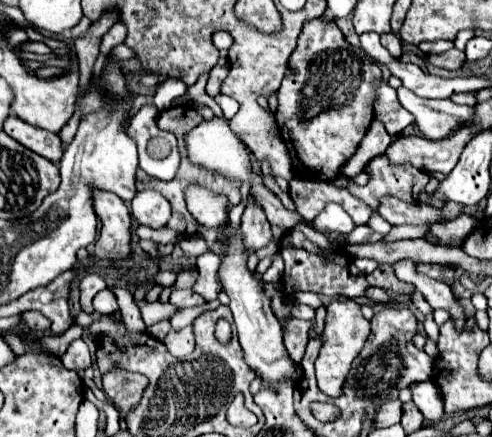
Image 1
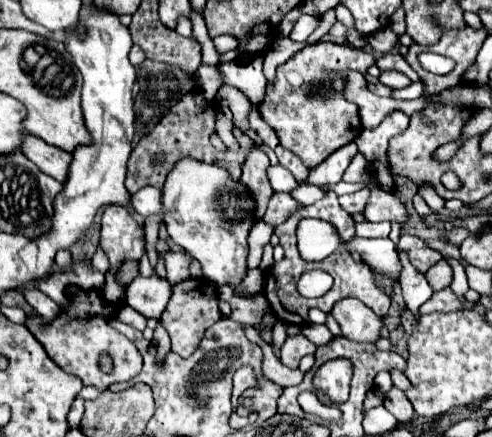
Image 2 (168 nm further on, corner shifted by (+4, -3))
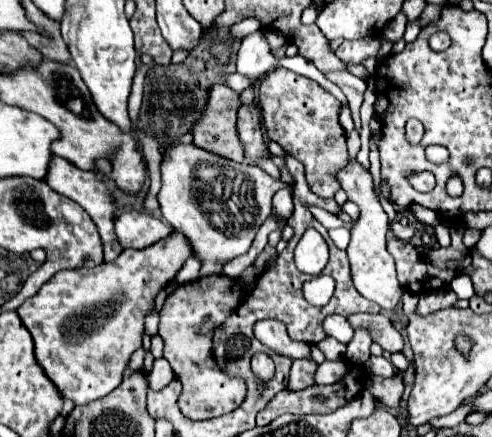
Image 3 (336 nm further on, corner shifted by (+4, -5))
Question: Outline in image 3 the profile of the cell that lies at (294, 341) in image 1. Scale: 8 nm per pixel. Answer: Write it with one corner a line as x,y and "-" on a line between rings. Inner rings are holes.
294,360
286,390
294,392
294,390
304,390
308,386
314,386
316,384
314,382
316,368
318,368
318,364
314,360

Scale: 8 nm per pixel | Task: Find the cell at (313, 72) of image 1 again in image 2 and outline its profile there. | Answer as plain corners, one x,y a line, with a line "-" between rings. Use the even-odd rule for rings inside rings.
314,42
276,68
276,80
268,84
266,98
258,110
264,122
278,134
280,144
294,152
306,168
316,168
362,132
358,106
344,98
344,74
350,70
366,74
372,64
376,64
376,60
368,52
334,42
-
292,72
298,74
298,78
292,80

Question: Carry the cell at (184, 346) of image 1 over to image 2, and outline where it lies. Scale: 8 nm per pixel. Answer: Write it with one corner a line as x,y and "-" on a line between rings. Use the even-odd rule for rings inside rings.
188,278
174,286
172,298
162,314
162,326
168,330
172,340
172,352
176,352
182,358
188,358
200,344
202,334
208,326
212,326
220,318
218,310
218,292
212,282
206,278

